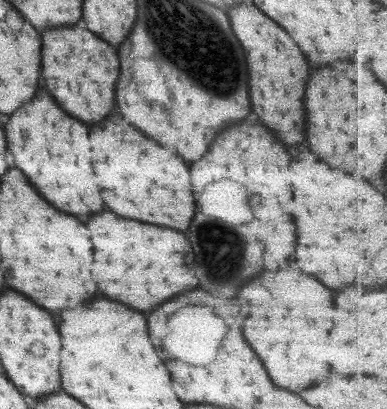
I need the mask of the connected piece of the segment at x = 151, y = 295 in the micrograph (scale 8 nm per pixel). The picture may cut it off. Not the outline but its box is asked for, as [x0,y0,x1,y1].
[84,212,196,312]

